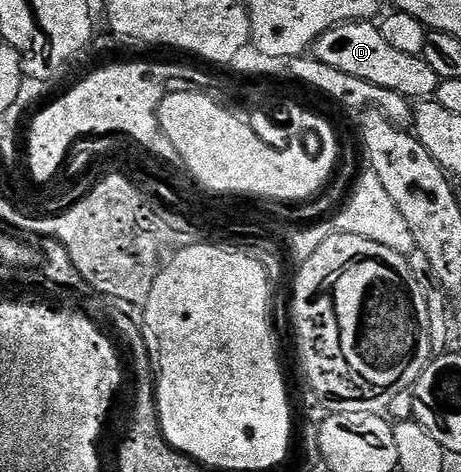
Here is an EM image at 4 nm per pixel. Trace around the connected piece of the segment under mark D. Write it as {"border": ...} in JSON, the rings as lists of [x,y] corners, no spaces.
{"border":[[[346,21],[344,25],[334,25],[315,40],[313,55],[321,63],[329,63],[329,67],[345,71],[345,75],[357,75],[357,79],[365,79],[382,89],[397,91],[408,99],[431,99],[439,90],[441,78],[437,71],[433,71],[423,57],[405,55],[390,43],[385,43],[378,24],[371,21]]]}

